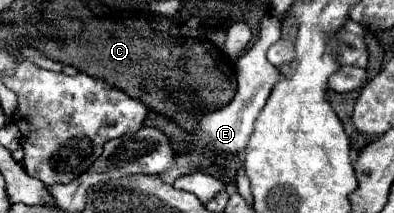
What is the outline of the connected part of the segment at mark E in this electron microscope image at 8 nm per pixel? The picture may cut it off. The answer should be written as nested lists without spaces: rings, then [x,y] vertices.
[[[265,17],[259,23],[259,39],[255,41],[255,45],[237,61],[237,93],[233,97],[233,101],[229,105],[225,105],[223,109],[217,109],[213,113],[205,113],[205,117],[199,119],[199,125],[195,129],[195,139],[191,141],[191,149],[185,155],[177,155],[175,165],[169,171],[163,171],[159,177],[165,183],[173,183],[177,177],[183,177],[187,173],[197,171],[199,167],[205,167],[207,155],[215,157],[215,155],[239,155],[245,151],[247,141],[253,133],[255,121],[273,89],[273,85],[279,81],[279,73],[277,67],[273,67],[267,61],[267,49],[281,37],[281,21],[277,17]]]

